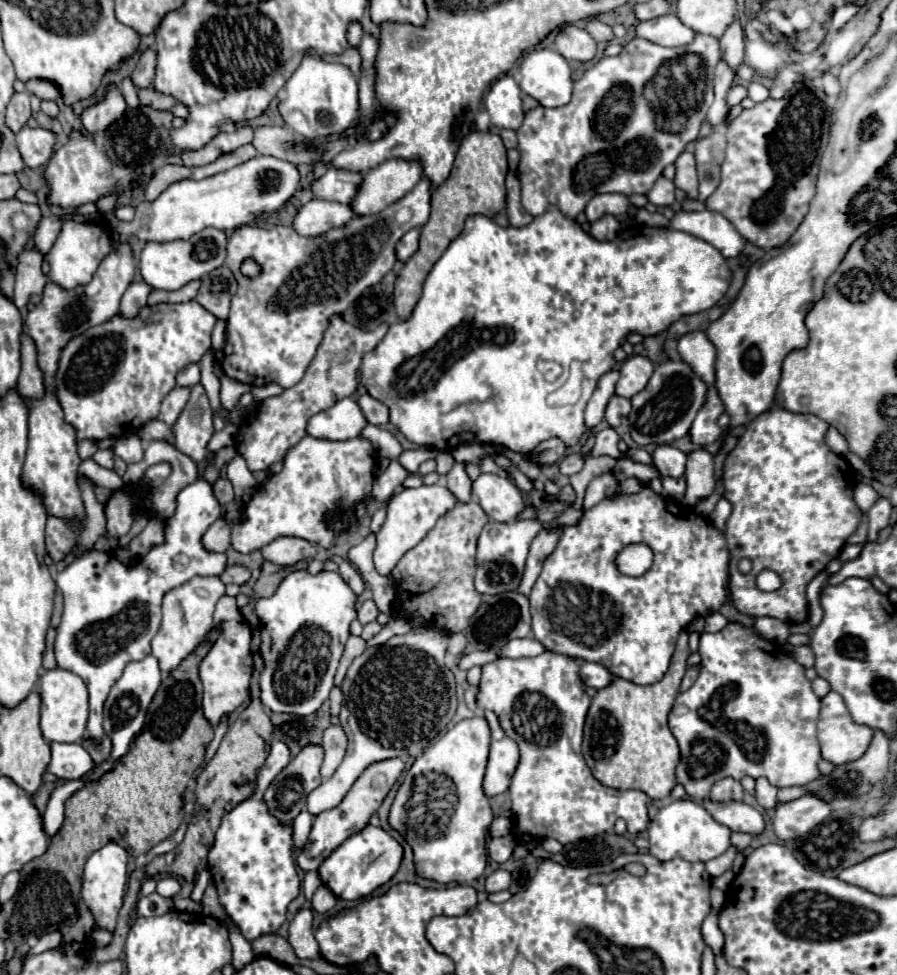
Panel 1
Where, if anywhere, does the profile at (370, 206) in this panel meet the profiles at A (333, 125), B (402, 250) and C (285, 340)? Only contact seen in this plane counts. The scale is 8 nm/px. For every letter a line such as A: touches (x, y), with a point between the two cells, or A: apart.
A: apart
B: apart
C: touches (392, 202)

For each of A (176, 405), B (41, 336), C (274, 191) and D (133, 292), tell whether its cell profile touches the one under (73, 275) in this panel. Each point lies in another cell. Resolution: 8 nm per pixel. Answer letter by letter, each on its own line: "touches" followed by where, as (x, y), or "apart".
A: apart
B: touches (82, 284)
C: touches (106, 223)
D: apart

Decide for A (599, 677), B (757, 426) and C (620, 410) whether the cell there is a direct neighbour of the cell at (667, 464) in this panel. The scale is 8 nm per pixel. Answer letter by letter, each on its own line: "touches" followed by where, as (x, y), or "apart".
A: apart
B: apart
C: apart

